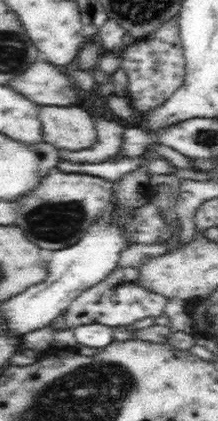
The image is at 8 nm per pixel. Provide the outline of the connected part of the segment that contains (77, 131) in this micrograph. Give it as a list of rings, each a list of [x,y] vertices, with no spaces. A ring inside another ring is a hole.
[[[39,107],[41,137],[59,149],[79,151],[95,143],[93,118],[81,107]]]

